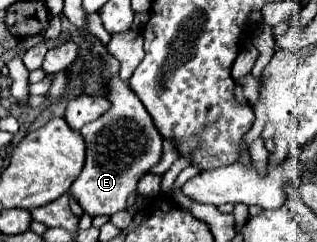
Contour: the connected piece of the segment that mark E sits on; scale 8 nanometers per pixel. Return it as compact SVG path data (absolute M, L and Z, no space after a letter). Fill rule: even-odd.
M109 55L105 63L105 83L109 87L111 109L103 115L103 125L85 125L81 135L87 143L85 167L81 175L73 181L69 195L77 199L81 209L91 215L113 215L127 207L127 199L137 191L139 179L151 171L161 161L163 153L163 137L155 129L151 115L143 109L143 103L135 93L117 77L119 61Z

